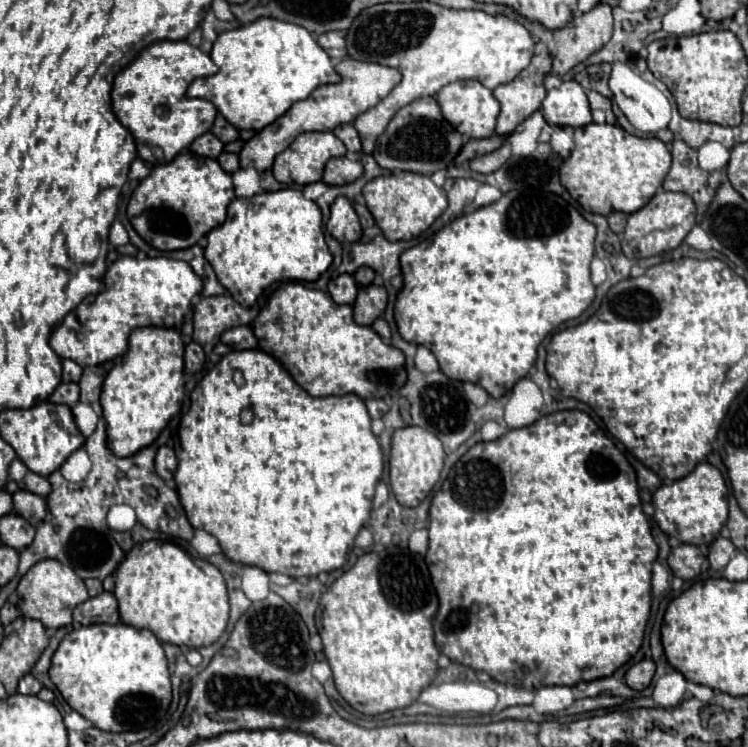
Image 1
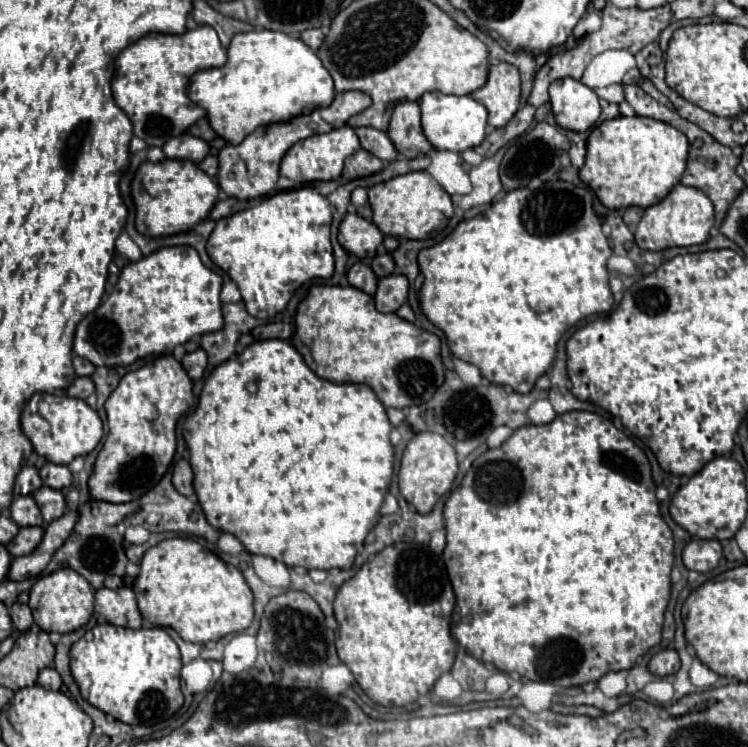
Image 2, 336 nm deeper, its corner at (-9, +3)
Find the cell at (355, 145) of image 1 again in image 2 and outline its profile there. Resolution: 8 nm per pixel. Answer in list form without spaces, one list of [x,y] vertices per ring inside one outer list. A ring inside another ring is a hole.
[[[361,126],[361,128],[355,128],[355,134],[361,142],[361,148],[375,154],[377,158],[387,162],[393,162],[397,158],[397,150],[385,132],[369,126]]]

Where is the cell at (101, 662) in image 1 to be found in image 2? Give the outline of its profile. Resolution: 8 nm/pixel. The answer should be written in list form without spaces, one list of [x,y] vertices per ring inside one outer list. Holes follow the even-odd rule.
[[[97,624],[71,648],[71,674],[85,702],[125,724],[153,726],[183,706],[179,688],[181,654],[163,628],[119,628]]]

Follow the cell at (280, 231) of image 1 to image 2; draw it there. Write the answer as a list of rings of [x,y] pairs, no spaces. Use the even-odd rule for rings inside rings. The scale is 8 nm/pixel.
[[[311,188],[277,192],[241,212],[221,218],[207,240],[209,258],[239,286],[245,308],[255,318],[285,310],[291,294],[311,278],[331,278],[335,258],[329,242],[331,204]]]

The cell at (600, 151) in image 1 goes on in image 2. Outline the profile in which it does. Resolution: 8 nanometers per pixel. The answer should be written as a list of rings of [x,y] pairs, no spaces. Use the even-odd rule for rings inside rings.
[[[619,116],[605,120],[591,130],[579,178],[597,194],[601,204],[611,210],[629,206],[649,208],[661,202],[681,180],[687,152],[689,142],[681,130],[653,118]]]

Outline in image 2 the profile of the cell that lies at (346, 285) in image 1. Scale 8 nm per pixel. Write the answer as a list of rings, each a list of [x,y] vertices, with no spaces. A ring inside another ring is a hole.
[[[357,262],[357,264],[353,264],[353,266],[349,268],[347,280],[349,280],[351,286],[355,286],[355,288],[371,294],[371,296],[373,296],[373,292],[377,290],[377,278],[375,278],[373,270],[371,270],[367,264],[363,264],[363,262]]]

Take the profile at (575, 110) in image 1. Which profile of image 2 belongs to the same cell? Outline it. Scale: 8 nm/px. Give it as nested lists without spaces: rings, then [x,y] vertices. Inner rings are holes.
[[[573,78],[555,80],[549,86],[555,120],[565,130],[585,132],[595,126],[601,114],[599,96],[595,90]]]

